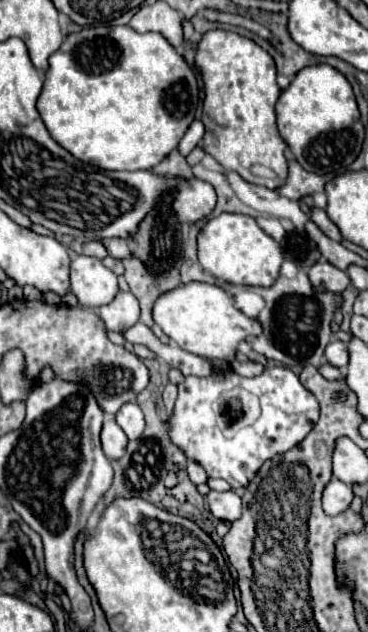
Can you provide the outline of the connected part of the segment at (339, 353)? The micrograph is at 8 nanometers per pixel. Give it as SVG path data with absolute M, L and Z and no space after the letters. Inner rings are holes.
M331 342L325 350L325 358L331 366L337 366L337 368L345 368L347 366L347 344L343 342Z

